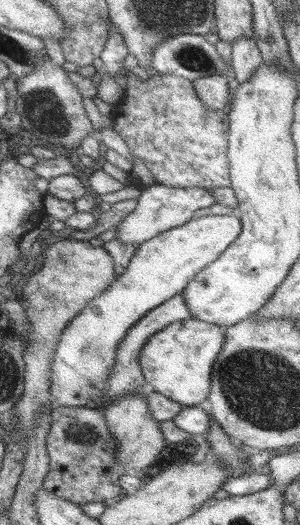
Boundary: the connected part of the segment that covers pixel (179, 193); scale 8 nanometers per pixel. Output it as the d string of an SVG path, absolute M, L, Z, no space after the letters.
M149 184L141 187L141 195L137 199L137 205L117 227L114 238L123 244L139 246L158 234L167 232L171 228L183 226L195 218L195 211L207 208L215 203L211 189L207 188L175 188L161 184Z

